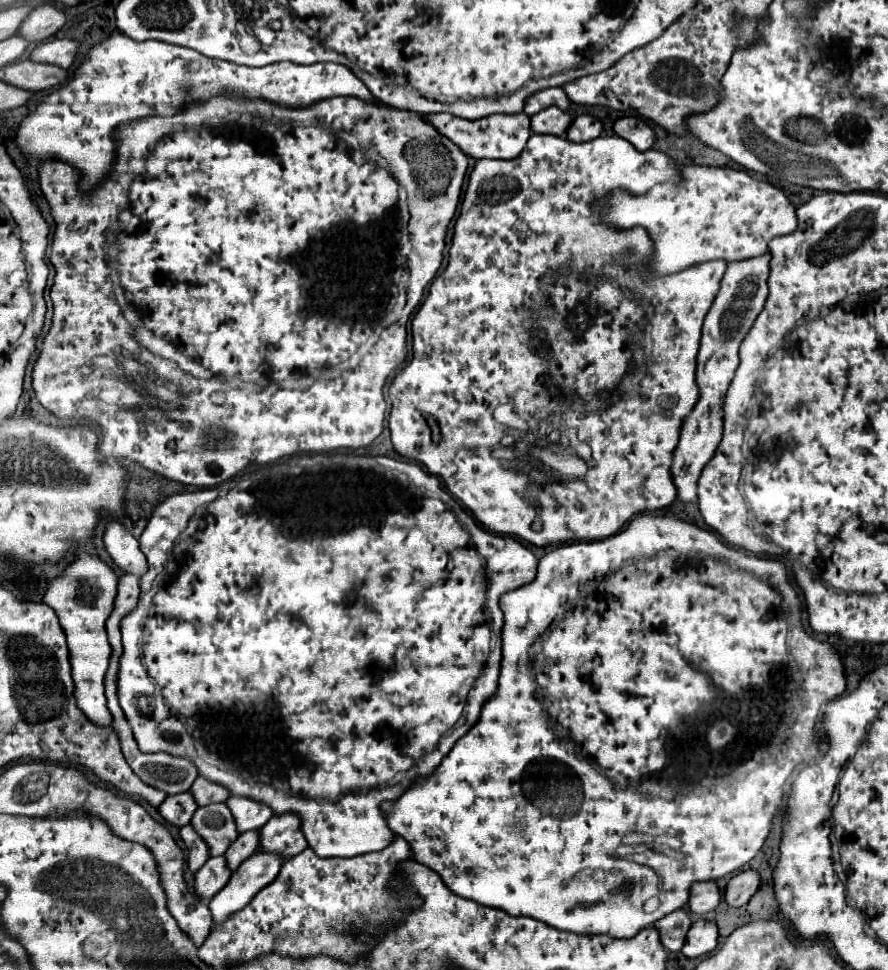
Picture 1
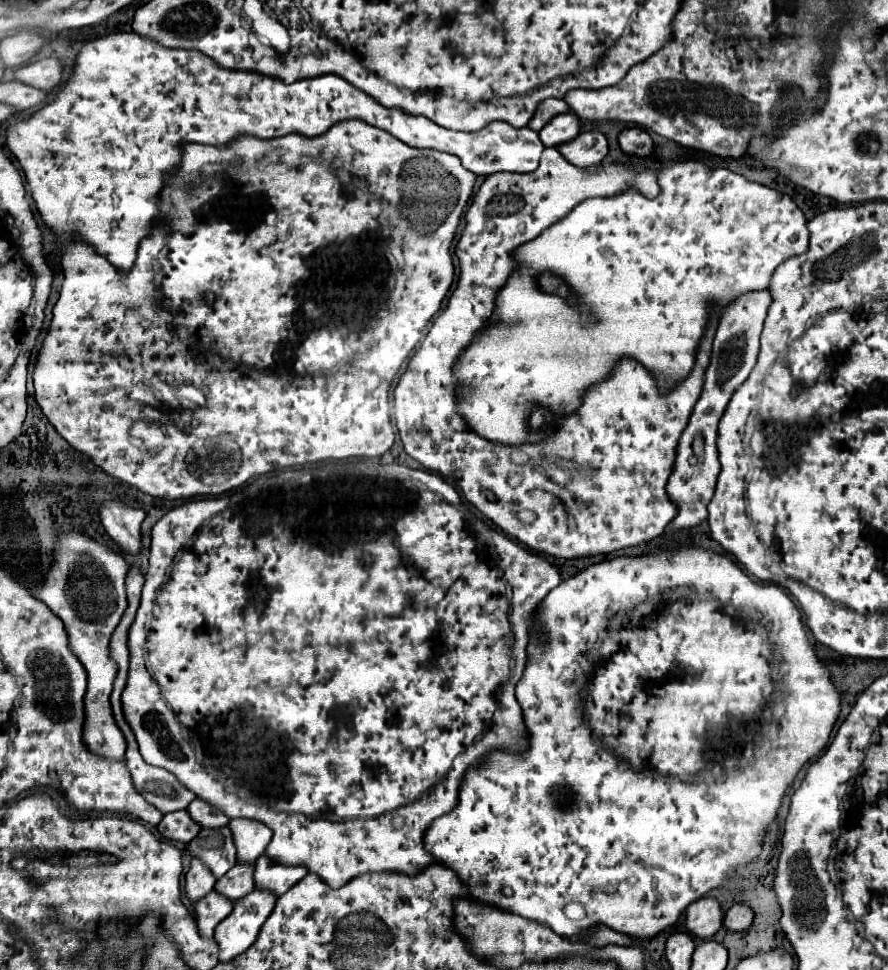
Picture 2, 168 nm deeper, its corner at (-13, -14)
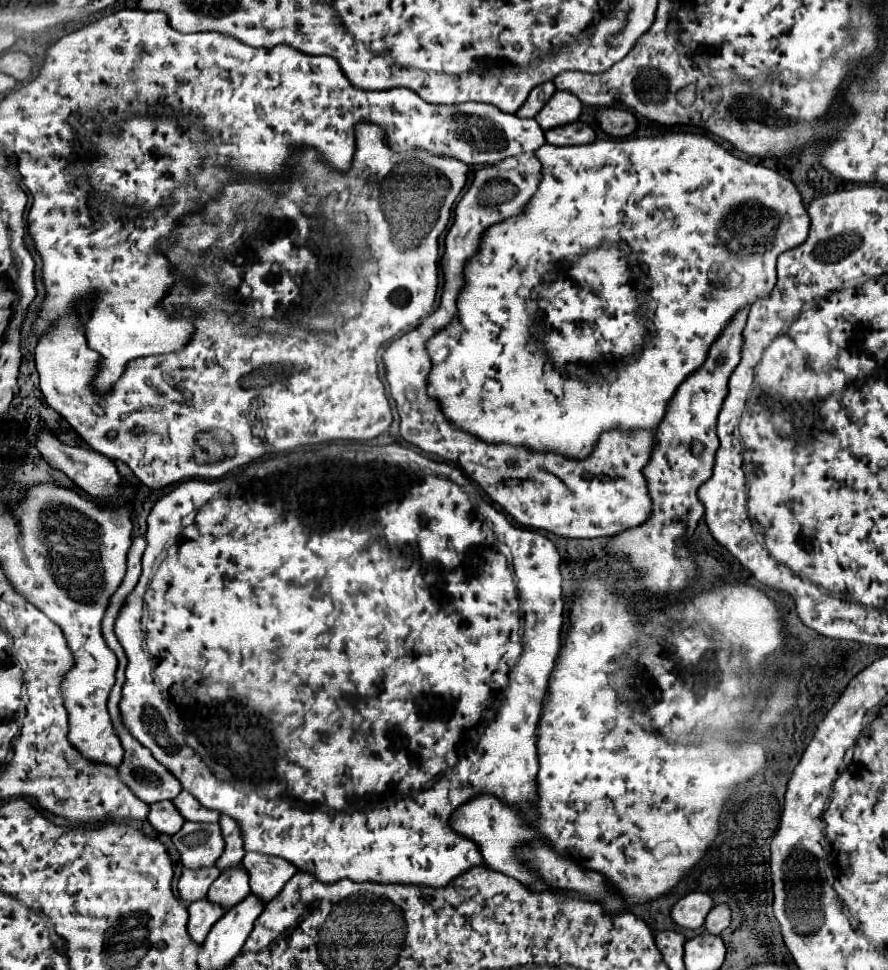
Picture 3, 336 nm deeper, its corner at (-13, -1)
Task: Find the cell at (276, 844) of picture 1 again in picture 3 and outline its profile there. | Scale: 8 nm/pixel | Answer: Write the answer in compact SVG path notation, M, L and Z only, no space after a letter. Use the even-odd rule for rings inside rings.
M246 853L242 865L248 871L252 893L262 903L274 899L282 891L286 881L296 873L294 865L290 865L288 861L260 853Z

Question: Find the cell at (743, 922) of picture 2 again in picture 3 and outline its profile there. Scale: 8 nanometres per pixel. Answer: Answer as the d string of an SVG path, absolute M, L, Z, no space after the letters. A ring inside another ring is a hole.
M718 905L708 913L704 921L704 933L720 935L720 931L724 931L728 925L730 925L730 909L726 905Z

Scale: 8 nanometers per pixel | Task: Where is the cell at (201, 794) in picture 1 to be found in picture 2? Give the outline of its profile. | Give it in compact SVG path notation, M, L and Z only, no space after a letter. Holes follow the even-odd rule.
M200 798L190 802L188 814L192 816L192 820L202 824L202 828L220 828L220 826L226 826L230 822L230 818L220 814L218 808L210 806L208 802L202 802Z

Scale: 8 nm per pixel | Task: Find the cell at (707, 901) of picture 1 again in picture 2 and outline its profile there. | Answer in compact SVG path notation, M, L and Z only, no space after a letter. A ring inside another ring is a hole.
M700 898L686 908L686 930L698 938L712 938L722 928L722 910L716 898Z

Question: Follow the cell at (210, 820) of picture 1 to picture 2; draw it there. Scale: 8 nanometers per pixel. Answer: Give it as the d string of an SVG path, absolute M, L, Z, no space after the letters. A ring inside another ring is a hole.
M228 826L202 828L200 834L188 844L188 852L202 858L202 862L212 870L216 878L224 876L232 866L238 864L234 838Z

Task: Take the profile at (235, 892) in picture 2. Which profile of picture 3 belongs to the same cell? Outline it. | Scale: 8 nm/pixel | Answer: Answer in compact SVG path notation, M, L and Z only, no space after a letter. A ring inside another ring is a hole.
M242 865L224 869L208 891L208 899L216 905L222 905L224 909L234 907L238 901L246 899L248 895L250 895L250 885L246 869Z

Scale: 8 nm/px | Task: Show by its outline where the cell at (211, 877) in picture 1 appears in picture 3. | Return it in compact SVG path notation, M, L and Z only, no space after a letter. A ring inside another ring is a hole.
M200 899L200 901L194 901L188 907L188 935L192 937L192 941L196 945L202 945L202 941L206 939L206 933L212 929L212 925L224 915L224 909L220 905L214 905L210 903L208 899Z

